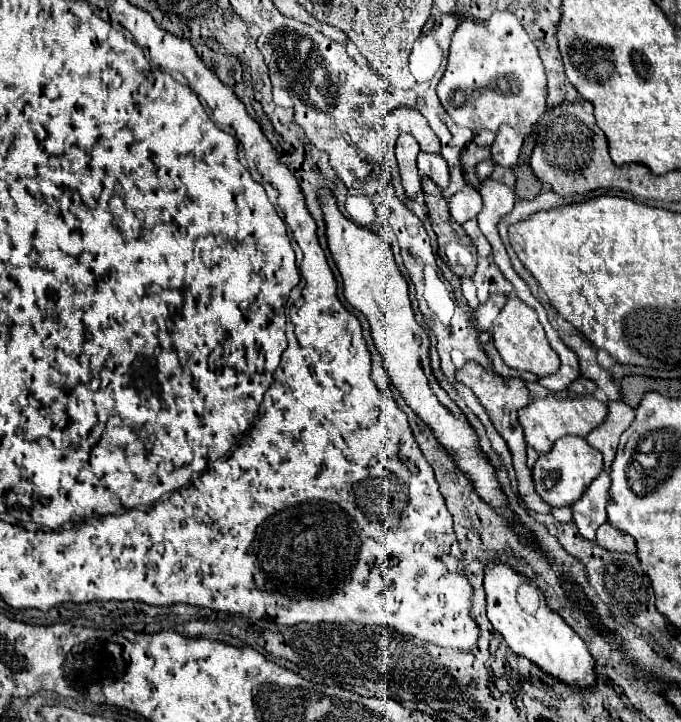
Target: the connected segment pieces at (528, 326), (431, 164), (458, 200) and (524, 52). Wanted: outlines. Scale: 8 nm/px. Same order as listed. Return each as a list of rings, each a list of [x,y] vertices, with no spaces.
[[[510,295],[506,305],[500,309],[500,313],[492,325],[492,339],[494,339],[494,347],[498,349],[504,363],[516,371],[530,371],[530,373],[544,377],[544,375],[556,373],[556,367],[560,365],[560,361],[556,359],[556,353],[552,351],[552,347],[546,339],[544,327],[540,325],[540,321],[536,317],[536,311],[532,307],[528,307],[524,301],[520,301],[518,297]]]
[[[420,151],[418,169],[420,169],[420,175],[428,175],[438,187],[442,187],[442,189],[448,187],[450,173],[448,173],[448,163],[446,163],[446,159],[442,155]]]
[[[466,185],[462,191],[458,191],[456,195],[452,195],[452,199],[448,201],[450,205],[450,215],[456,223],[464,223],[468,219],[474,219],[480,209],[482,209],[482,197],[478,193],[478,189]]]
[[[496,11],[488,21],[464,21],[452,37],[450,43],[450,57],[446,73],[438,85],[438,97],[448,111],[448,115],[460,127],[468,127],[472,131],[488,129],[498,131],[500,125],[516,127],[520,123],[534,125],[540,115],[546,111],[546,73],[544,65],[540,63],[540,55],[536,45],[530,41],[528,33],[520,25],[514,13],[510,11]]]

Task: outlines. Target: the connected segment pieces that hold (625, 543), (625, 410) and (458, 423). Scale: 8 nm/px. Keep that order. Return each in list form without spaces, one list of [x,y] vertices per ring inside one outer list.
[[[602,523],[598,527],[598,541],[602,549],[620,551],[620,553],[636,553],[636,541],[622,531],[616,531],[610,523]]]
[[[608,401],[608,415],[600,427],[596,427],[586,441],[598,449],[604,457],[604,469],[610,473],[610,465],[616,455],[618,439],[634,419],[634,409],[624,401]]]
[[[320,189],[318,191],[322,215],[324,215],[324,225],[326,225],[326,239],[328,239],[328,249],[334,257],[334,263],[342,275],[344,281],[344,295],[346,301],[356,307],[370,323],[372,327],[372,337],[376,341],[378,351],[384,355],[390,377],[394,387],[400,391],[402,399],[408,403],[408,407],[420,415],[430,427],[434,429],[434,435],[456,455],[456,463],[460,463],[460,469],[466,475],[472,475],[472,483],[476,483],[476,491],[480,491],[480,497],[496,507],[502,517],[514,519],[514,513],[506,507],[506,497],[496,481],[494,467],[490,461],[484,457],[484,453],[476,447],[476,433],[462,415],[462,411],[450,401],[446,391],[438,385],[432,369],[430,369],[430,359],[428,359],[428,333],[416,323],[414,311],[408,299],[408,283],[402,277],[394,255],[386,241],[350,219],[346,219],[336,205],[336,199],[332,191]]]

